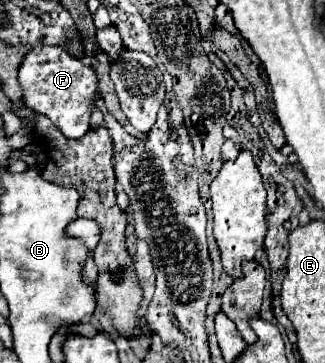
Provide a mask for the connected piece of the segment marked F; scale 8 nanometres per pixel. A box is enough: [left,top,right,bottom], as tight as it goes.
[20,45,98,139]

